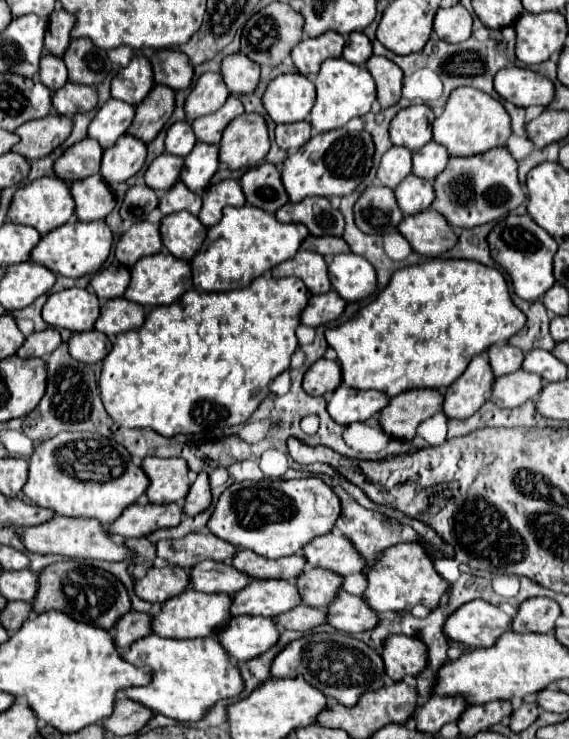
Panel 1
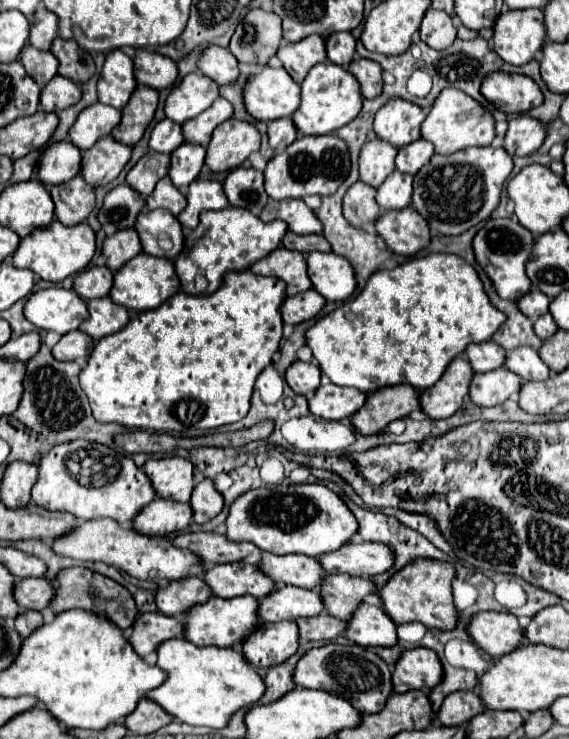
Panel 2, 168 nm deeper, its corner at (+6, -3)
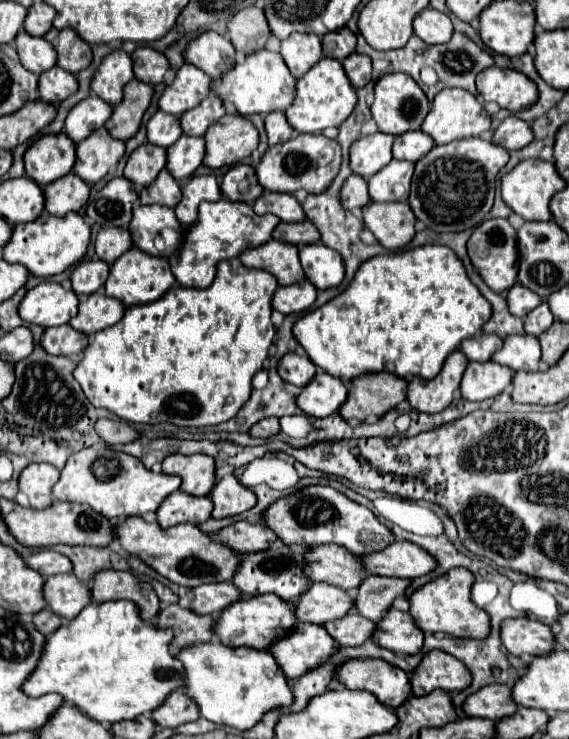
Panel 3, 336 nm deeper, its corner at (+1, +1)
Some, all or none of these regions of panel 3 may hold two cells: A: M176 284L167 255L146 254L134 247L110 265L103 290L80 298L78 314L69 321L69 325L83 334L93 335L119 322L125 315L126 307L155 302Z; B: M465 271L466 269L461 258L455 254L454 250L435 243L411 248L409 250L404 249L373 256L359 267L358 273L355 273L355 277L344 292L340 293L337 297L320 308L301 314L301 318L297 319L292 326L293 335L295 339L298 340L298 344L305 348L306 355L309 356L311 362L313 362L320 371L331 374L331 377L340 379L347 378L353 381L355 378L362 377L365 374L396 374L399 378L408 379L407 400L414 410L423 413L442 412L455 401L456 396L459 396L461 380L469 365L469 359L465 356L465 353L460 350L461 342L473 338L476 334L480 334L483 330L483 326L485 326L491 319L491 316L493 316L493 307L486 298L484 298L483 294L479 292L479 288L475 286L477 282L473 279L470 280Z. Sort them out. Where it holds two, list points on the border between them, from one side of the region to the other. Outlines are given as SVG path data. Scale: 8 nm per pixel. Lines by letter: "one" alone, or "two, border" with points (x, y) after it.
A: two, border (103, 290), (112, 297), (116, 297), (126, 306)
B: two, border (459, 349), (455, 349), (446, 358), (440, 371), (429, 380), (418, 376), (408, 379)

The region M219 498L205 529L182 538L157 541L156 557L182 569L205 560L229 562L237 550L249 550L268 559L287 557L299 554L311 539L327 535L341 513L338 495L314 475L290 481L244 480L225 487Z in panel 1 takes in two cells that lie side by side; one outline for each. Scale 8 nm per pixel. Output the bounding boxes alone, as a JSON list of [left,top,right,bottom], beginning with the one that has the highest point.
[[205,476,341,559],[155,529,237,569]]

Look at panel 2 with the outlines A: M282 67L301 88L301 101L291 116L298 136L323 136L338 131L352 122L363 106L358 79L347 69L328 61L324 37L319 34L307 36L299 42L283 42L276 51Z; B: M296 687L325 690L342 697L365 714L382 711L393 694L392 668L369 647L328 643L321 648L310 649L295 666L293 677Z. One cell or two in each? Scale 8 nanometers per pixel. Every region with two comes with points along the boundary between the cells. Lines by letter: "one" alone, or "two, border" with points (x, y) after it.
A: two, border (327, 61), (316, 63), (307, 72), (299, 85)
B: one

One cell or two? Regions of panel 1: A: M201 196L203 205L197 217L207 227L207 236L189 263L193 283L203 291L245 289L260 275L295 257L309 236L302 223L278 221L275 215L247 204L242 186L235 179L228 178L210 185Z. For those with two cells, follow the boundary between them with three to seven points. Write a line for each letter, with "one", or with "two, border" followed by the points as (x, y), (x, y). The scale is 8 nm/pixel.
A: two, border (247, 204), (226, 206), (222, 210), (221, 218), (214, 225), (207, 228)

